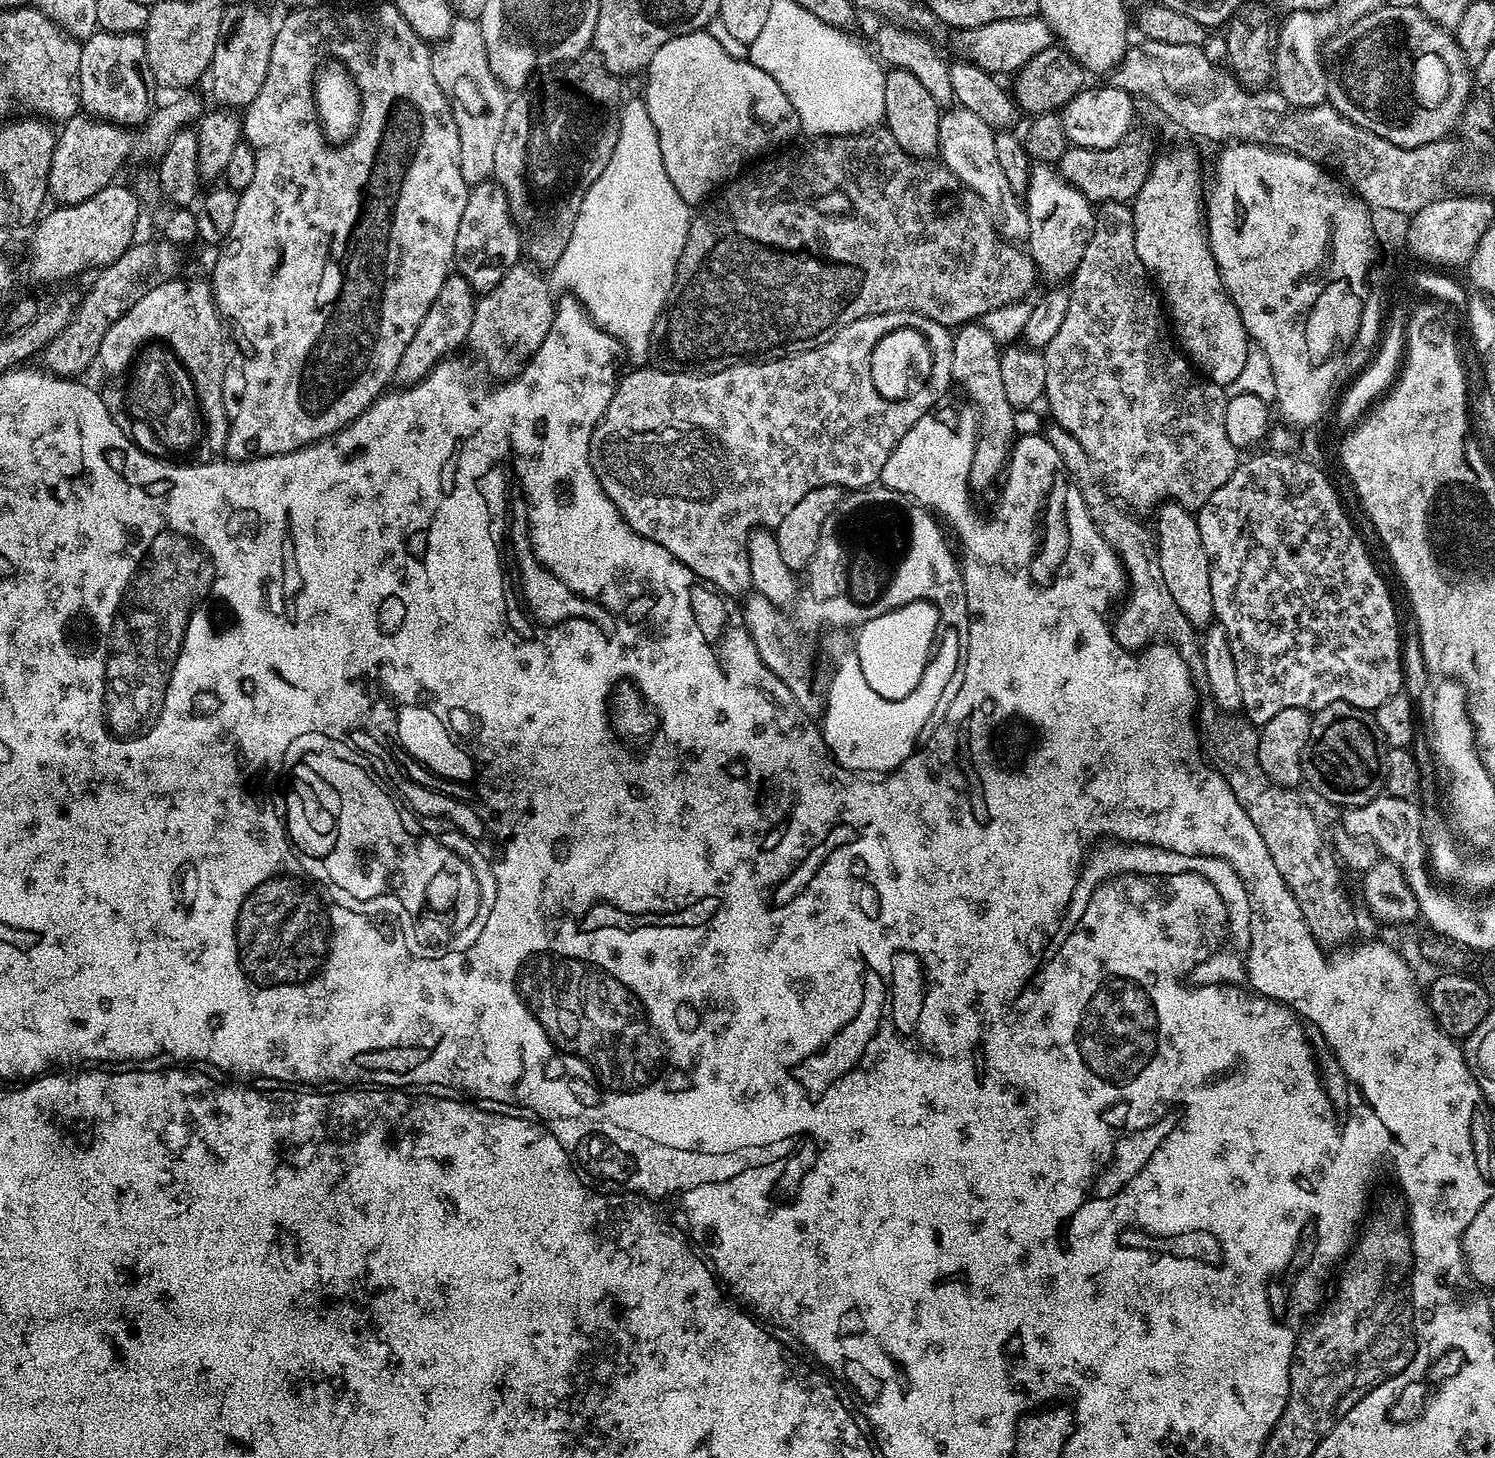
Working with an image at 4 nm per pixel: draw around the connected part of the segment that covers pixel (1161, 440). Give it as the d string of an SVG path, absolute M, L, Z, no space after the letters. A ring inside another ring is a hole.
M1106 201L1095 209L1095 214L1094 234L1090 234L1086 254L1082 254L1082 262L1077 266L1076 273L1070 278L1068 294L1070 306L1066 306L1066 318L1063 319L1058 334L1054 334L1054 338L1050 338L1050 342L1042 350L1046 362L1044 400L1049 410L1052 411L1051 419L1062 430L1078 438L1078 446L1082 446L1082 450L1086 450L1093 465L1098 466L1107 487L1114 493L1117 501L1123 502L1129 509L1137 508L1137 510L1132 509L1137 513L1148 511L1151 513L1159 509L1160 505L1165 502L1175 502L1182 505L1183 508L1198 510L1210 498L1210 494L1214 494L1214 490L1218 490L1218 486L1225 484L1230 474L1234 474L1238 463L1238 457L1236 457L1238 450L1234 443L1230 442L1225 427L1226 406L1229 398L1224 395L1221 385L1213 384L1211 380L1198 374L1187 355L1178 347L1170 331L1170 320L1166 315L1165 305L1150 279L1150 273L1145 268L1142 258L1138 258L1138 246L1134 242L1134 214L1131 207L1122 201Z

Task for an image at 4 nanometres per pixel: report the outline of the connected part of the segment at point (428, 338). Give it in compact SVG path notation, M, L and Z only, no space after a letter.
M449 274L446 282L442 282L442 290L438 290L438 298L430 302L430 310L426 310L426 318L418 326L414 338L410 338L410 346L402 350L402 362L396 367L395 383L400 386L411 386L418 383L434 365L451 357L455 348L464 348L470 334L470 322L474 322L477 293L472 291L470 282L459 274Z

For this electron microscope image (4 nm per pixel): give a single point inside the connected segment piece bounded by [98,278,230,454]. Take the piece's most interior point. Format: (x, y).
(183, 313)

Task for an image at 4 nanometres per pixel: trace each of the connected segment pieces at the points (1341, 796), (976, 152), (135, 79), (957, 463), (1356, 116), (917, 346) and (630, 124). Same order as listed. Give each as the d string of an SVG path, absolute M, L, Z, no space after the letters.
M1334 702L1319 709L1312 716L1310 738L1302 754L1304 780L1324 800L1337 804L1340 810L1366 806L1375 796L1384 792L1384 754L1386 745L1382 730L1378 730L1375 715L1367 708L1350 706L1346 702Z
M952 106L940 118L938 151L945 166L964 183L963 187L982 198L1001 237L1008 242L1024 242L1030 234L1028 209L1022 203L1021 197L1016 196L1014 190L1010 190L1010 182L1006 182L1006 174L998 162L998 150L994 146L995 137L996 132L986 126L982 118L970 114L970 110Z
M97 30L90 39L83 41L80 53L80 106L87 115L97 120L109 120L111 124L121 126L143 125L153 111L152 88L154 81L152 71L146 58L146 46L140 34L110 34Z
M940 406L922 414L910 430L894 446L880 478L886 478L883 487L896 486L899 492L906 490L906 498L914 494L917 505L925 504L933 513L942 510L942 518L950 518L947 527L955 532L968 532L966 493L970 491L968 480L972 476L972 456L976 453L978 416L971 407L962 406L962 414L956 414L956 406Z
M1415 3L1387 4L1340 29L1327 41L1330 61L1327 103L1338 114L1350 118L1350 122L1403 148L1426 146L1451 137L1464 119L1464 107L1474 95L1474 72L1465 52L1449 29L1431 21Z
M904 322L904 326L898 324L884 330L880 336L876 336L872 348L868 350L868 378L874 382L874 392L888 404L906 404L918 402L918 398L928 398L934 406L934 392L928 382L928 372L934 372L936 368L932 356L932 338L916 324Z
M640 98L625 99L620 110L618 146L614 146L614 154L610 154L610 162L606 162L606 170L602 170L598 182L586 190L574 222L574 234L570 234L566 250L562 250L562 258L550 269L550 280L557 289L564 288L560 290L579 300L592 322L607 332L623 351L624 348L628 351L633 365L649 363L648 351L651 353L654 348L652 331L672 295L689 223L690 206L674 190L674 182L670 182L670 174L662 166L662 146L658 146L658 130L650 122L647 106Z

